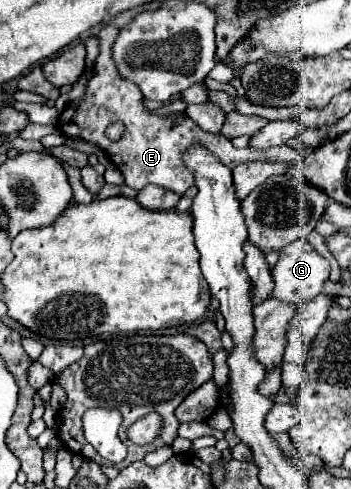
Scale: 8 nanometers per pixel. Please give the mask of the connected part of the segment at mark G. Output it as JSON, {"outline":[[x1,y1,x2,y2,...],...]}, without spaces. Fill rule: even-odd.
{"outline":[[297,239,291,245,281,249,279,261,273,267,271,277,273,277,273,283,275,283,271,297,275,297,283,303,301,307,307,301,311,301,311,297,317,297,323,291,323,281,327,281,327,277,329,277,329,263,321,255,317,255,317,251,307,241]]}

